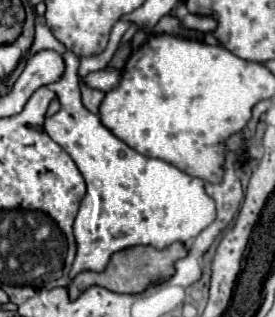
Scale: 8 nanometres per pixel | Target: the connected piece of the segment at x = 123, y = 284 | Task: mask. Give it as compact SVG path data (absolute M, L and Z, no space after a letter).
M172 243L170 247L166 247L162 251L158 251L154 247L124 249L112 257L106 271L102 271L102 273L82 271L80 275L76 275L76 279L68 287L68 295L70 295L70 299L76 299L82 291L86 291L92 285L100 285L100 287L106 287L106 289L116 291L116 293L142 293L148 285L168 279L174 273L174 263L182 257L186 257L186 249L182 243Z

